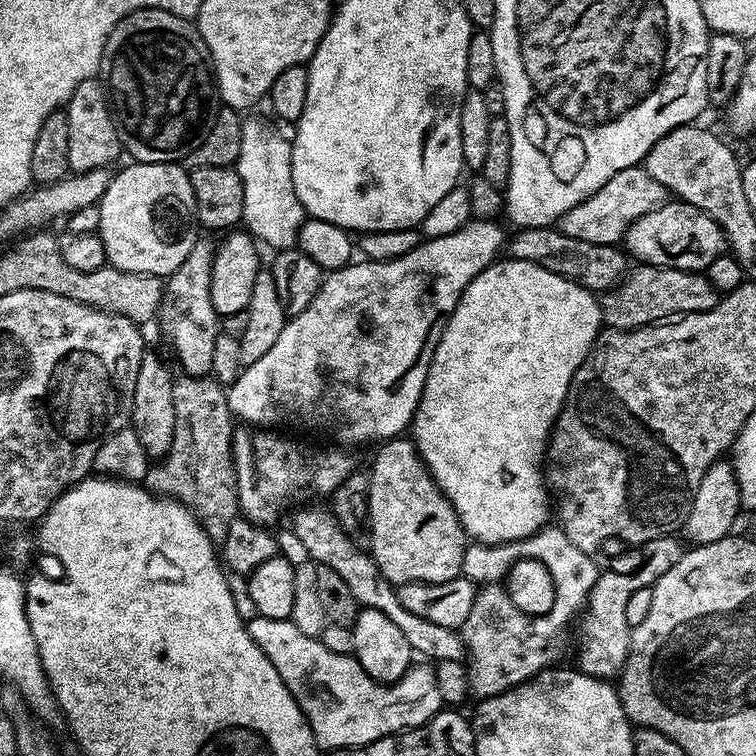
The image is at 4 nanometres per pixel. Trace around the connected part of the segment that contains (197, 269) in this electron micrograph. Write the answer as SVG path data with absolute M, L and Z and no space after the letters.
M202 238L197 239L194 250L186 254L186 262L182 262L182 266L178 266L178 270L174 270L174 274L166 278L160 302L158 325L168 335L181 366L188 374L204 374L200 372L207 373L211 369L214 342L222 331L221 321L210 298L213 255L214 244Z

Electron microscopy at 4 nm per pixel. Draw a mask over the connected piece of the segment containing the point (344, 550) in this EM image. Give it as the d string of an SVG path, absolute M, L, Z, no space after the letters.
M327 507L324 508L300 508L292 516L292 532L296 540L308 551L312 562L322 566L330 566L350 586L350 594L354 594L356 603L361 608L373 608L382 610L402 635L406 642L410 642L413 653L420 658L431 658L433 661L465 659L466 653L461 633L454 628L438 626L435 622L429 622L426 618L418 618L418 614L410 614L402 602L398 602L396 588L386 578L380 576L378 566L373 562L371 555L364 552L343 532L341 521L332 515Z

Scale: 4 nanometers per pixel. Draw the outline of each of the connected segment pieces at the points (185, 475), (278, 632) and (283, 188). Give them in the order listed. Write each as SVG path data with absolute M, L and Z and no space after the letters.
M184 378L184 380L175 385L175 395L182 401L193 400L196 403L196 412L192 412L188 416L188 433L184 437L182 435L173 443L171 447L171 455L173 458L169 462L168 468L172 471L172 480L180 487L178 493L179 499L187 504L196 521L204 527L204 532L212 539L213 545L223 545L226 538L226 530L230 526L230 522L237 519L240 512L240 499L236 493L236 467L232 461L232 442L234 439L233 417L228 410L228 402L225 393L222 391L221 385L215 382L203 384L203 379Z
M253 615L251 619L252 621L249 619L246 624L248 636L255 642L258 650L266 658L270 658L274 670L278 672L282 682L290 690L292 697L296 699L296 704L302 710L302 714L307 718L312 737L321 749L362 748L383 736L422 726L442 711L444 699L442 694L438 694L438 678L435 667L431 663L413 663L412 667L406 670L406 674L402 674L400 680L392 684L380 684L377 680L368 677L366 670L362 670L355 656L343 656L326 650L326 646L322 646L320 639L302 634L302 630L294 626L291 618L275 620Z
M256 116L249 120L247 117L242 123L242 150L234 167L242 178L244 191L243 227L261 245L269 244L272 250L293 247L301 235L306 216L292 181L292 145L289 137L264 126Z

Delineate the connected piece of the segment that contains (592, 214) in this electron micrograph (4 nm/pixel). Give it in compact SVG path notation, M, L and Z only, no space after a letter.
M627 168L614 174L614 178L610 178L610 182L603 184L594 195L587 196L560 217L558 227L570 238L582 238L595 244L619 245L634 221L642 218L642 214L650 214L650 210L665 203L665 200L666 189L658 181L652 180L645 168Z

